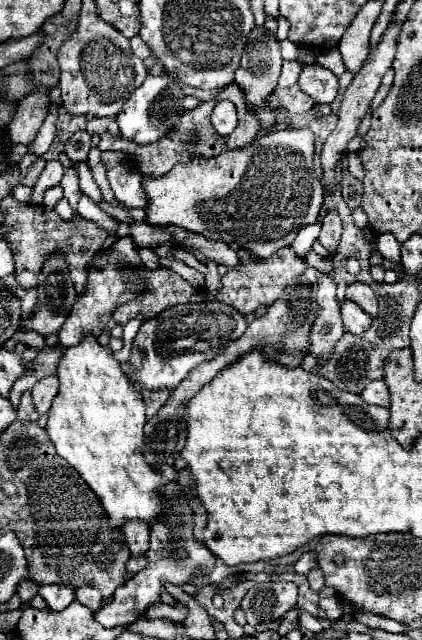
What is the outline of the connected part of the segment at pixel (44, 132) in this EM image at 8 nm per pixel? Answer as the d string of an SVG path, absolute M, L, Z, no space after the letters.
M51 103L49 105L49 113L47 113L47 117L45 117L45 121L43 121L37 137L35 137L35 141L29 145L29 153L43 155L49 149L49 145L51 145L51 141L55 137L55 121L57 121L57 115L59 115L59 105L57 103Z

